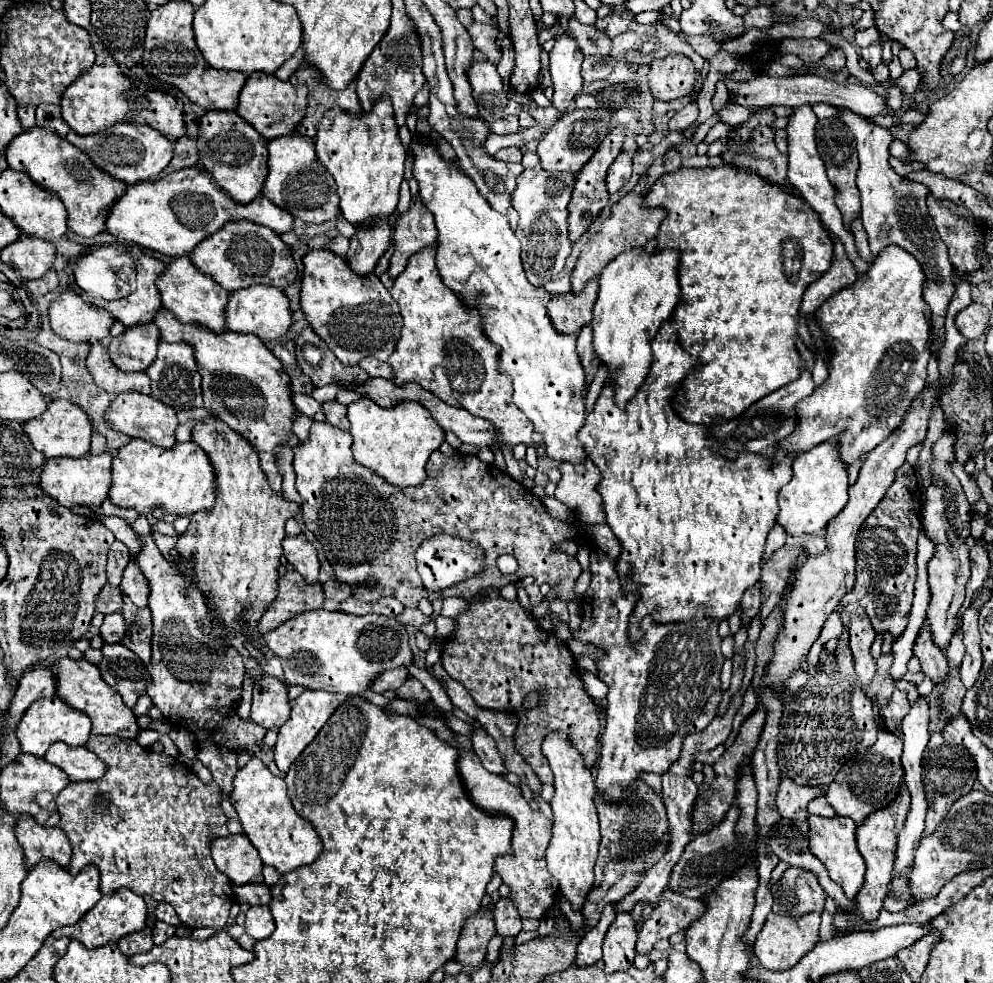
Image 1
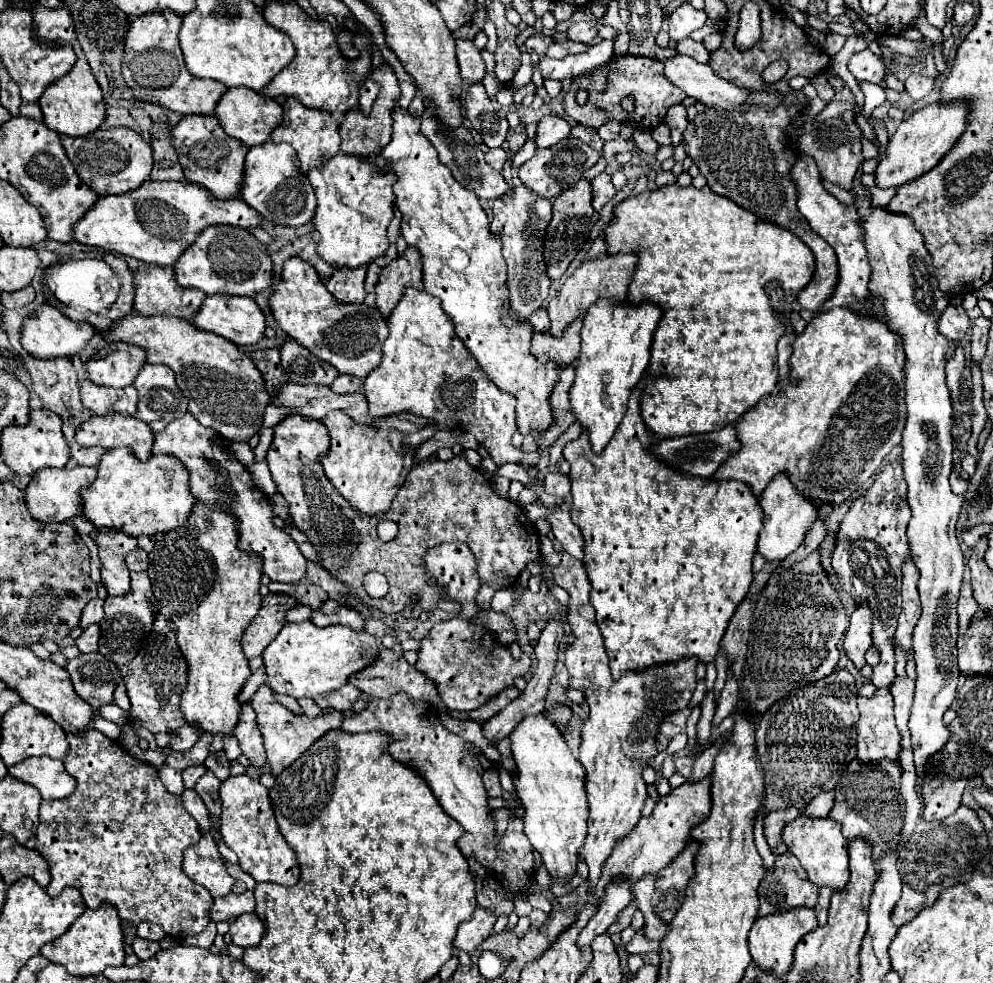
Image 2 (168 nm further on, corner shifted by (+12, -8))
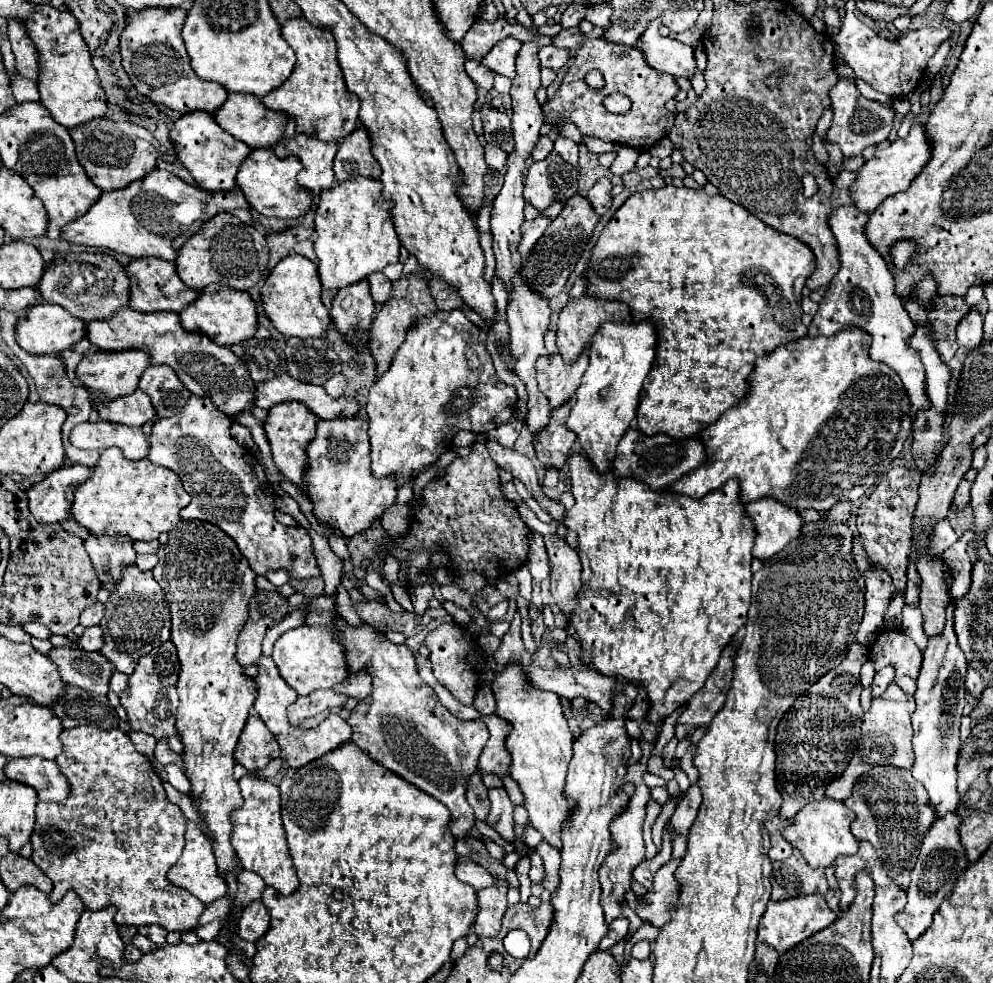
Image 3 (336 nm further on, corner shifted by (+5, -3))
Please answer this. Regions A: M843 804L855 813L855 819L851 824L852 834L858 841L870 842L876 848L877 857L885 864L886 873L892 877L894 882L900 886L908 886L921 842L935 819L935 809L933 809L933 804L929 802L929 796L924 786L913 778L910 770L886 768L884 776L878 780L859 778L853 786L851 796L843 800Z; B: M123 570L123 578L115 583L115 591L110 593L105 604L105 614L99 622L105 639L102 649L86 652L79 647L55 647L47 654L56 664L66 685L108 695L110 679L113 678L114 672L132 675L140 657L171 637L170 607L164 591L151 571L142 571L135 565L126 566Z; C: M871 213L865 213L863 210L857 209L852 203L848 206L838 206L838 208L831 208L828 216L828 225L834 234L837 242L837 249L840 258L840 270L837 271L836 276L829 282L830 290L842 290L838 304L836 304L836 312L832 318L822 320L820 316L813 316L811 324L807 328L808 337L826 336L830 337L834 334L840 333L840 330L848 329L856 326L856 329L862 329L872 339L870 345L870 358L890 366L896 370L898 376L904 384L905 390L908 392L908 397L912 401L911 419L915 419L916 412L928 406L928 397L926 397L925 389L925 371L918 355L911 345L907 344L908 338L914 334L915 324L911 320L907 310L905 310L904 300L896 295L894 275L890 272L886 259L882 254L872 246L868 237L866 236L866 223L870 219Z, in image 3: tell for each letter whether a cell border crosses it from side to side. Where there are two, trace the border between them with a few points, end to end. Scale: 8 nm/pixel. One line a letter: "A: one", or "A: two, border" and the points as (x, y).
A: one
B: two, border (99, 652), (112, 663), (116, 670)
C: one

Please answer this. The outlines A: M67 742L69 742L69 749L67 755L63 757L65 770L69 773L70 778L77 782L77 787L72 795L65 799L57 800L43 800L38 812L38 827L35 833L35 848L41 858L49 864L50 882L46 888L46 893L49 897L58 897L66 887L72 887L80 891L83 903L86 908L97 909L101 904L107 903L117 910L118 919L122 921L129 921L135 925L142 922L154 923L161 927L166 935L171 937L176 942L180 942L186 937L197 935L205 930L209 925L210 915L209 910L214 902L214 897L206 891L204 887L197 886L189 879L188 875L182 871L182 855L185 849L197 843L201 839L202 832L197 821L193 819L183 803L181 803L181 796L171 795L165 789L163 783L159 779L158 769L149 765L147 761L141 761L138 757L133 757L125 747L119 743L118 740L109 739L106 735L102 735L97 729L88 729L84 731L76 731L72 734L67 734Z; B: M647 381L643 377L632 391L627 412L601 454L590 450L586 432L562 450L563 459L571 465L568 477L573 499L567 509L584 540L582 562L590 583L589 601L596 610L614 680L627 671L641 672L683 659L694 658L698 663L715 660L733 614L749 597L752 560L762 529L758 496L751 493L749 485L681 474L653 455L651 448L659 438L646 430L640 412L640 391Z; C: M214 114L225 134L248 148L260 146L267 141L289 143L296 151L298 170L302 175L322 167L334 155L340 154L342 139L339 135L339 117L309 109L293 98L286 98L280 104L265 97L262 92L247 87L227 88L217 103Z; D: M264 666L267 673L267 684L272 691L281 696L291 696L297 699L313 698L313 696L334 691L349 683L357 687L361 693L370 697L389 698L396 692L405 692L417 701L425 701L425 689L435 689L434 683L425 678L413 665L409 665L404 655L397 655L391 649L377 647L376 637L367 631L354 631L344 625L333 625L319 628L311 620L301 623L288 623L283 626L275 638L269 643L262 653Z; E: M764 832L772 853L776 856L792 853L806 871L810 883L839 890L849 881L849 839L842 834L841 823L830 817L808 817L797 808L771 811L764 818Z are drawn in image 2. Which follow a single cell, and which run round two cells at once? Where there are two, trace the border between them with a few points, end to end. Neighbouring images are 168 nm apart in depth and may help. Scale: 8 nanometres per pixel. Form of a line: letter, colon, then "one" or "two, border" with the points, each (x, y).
A: one
B: one
C: two, border (283, 104), (281, 122), (270, 133), (270, 140)
D: two, border (379, 649), (375, 658), (369, 664), (353, 673), (347, 679), (347, 682)
E: two, border (801, 811), (781, 832), (781, 840), (788, 851)

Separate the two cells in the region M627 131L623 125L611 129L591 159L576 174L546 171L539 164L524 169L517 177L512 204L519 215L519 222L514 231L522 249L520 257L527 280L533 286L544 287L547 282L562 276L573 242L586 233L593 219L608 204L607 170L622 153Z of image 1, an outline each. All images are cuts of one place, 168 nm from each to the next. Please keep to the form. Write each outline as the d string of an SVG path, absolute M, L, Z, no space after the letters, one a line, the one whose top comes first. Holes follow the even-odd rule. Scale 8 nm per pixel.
M623 125L615 126L611 129L605 139L602 139L599 147L597 147L593 156L591 156L591 159L576 173L572 198L568 205L569 240L572 240L572 242L575 242L583 233L586 233L593 219L608 204L610 194L606 186L607 170L611 163L619 156L619 153L622 153L623 141L625 141L625 133L627 131Z
M540 164L533 168L524 169L521 175L517 177L512 204L519 215L519 222L514 231L522 249L520 257L527 280L535 287L544 287L547 282L560 278L564 273L565 261L569 257L571 249L573 249L574 243L569 240L568 205L571 202L575 179L576 174L562 171L546 171Z

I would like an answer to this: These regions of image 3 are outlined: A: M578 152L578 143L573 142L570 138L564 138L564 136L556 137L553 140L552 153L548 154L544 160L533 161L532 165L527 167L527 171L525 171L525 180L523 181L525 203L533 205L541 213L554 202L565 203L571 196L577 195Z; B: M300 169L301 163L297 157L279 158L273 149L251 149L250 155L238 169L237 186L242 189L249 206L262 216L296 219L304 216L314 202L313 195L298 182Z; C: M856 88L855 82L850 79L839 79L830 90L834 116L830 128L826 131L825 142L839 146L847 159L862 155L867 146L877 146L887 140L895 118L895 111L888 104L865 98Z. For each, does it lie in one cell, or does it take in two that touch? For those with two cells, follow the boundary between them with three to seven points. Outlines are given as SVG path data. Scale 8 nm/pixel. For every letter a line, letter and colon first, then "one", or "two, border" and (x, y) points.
A: two, border (553, 151), (570, 164), (578, 167)
B: one
C: one

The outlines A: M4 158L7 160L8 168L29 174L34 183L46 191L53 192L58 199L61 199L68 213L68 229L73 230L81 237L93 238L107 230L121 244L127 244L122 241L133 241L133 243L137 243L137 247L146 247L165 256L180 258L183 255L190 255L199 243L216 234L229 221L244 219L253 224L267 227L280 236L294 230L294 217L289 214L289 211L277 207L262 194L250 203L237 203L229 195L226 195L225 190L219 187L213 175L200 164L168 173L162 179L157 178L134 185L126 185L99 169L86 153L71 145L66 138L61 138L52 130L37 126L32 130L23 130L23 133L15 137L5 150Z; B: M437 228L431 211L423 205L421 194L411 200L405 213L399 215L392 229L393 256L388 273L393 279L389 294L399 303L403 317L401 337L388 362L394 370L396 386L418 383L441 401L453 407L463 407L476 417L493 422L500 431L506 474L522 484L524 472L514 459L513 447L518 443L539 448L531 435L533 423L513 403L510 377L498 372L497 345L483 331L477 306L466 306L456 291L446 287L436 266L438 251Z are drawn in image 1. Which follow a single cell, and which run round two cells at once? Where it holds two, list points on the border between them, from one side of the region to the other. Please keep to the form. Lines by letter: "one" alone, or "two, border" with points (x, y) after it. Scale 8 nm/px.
A: two, border (127, 185), (120, 198), (110, 207), (110, 211), (104, 221), (106, 229)
B: two, border (436, 242), (417, 250), (407, 260), (394, 280)

